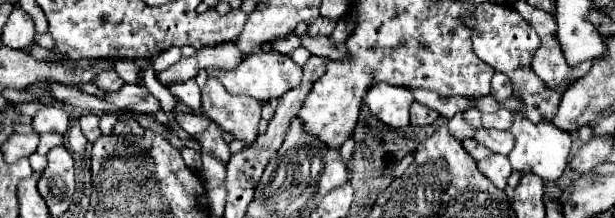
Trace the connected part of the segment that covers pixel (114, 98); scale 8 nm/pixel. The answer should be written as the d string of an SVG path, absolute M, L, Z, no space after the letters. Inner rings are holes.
M93 83L81 85L83 93L89 93L93 97L101 97L105 101L111 101L118 108L131 109L135 113L155 113L159 111L159 101L148 92L145 86L137 84L124 84L121 89L114 93L101 91Z

